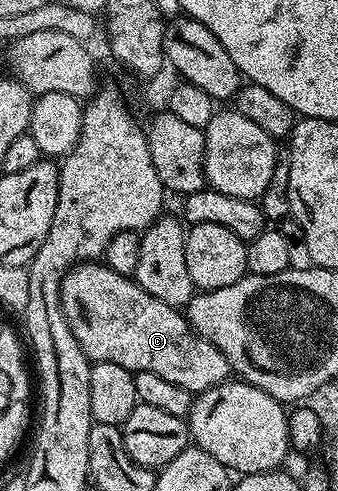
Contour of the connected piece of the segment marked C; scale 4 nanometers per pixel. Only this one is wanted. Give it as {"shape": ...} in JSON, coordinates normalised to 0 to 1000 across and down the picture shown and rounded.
{"shape":[[[299,534],[237,536],[195,554],[183,568],[183,633],[254,729],[278,739],[331,735],[399,760],[447,756],[462,768],[485,768],[485,776],[509,776],[509,784],[533,784],[533,792],[565,800],[609,796],[683,770],[680,737],[663,719],[586,680],[536,631],[485,621],[485,613],[441,601],[385,560],[343,556]]]}

